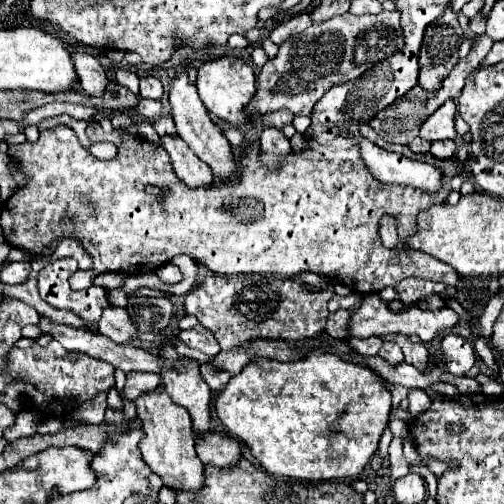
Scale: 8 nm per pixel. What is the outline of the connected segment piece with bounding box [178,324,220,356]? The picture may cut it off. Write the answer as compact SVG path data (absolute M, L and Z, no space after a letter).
M202 324L194 326L192 330L184 330L184 332L180 332L178 338L180 338L186 346L196 348L196 350L202 350L204 354L216 356L216 352L220 352L220 346L218 346L218 342L214 340L214 334L208 332L208 328L204 328Z

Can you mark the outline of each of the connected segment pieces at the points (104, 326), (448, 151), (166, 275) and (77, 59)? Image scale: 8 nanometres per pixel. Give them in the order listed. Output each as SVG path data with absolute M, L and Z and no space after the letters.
M116 306L104 308L104 316L98 322L98 330L116 342L126 342L128 338L138 334L128 312L124 308L116 308Z
M442 140L442 142L432 142L432 148L430 148L430 154L438 160L448 160L452 158L456 152L456 144L452 140Z
M166 264L166 266L158 268L156 274L158 274L158 278L160 278L162 282L166 282L166 284L176 284L176 282L182 280L182 272L180 272L178 266L174 266L174 264Z
M76 50L72 52L72 62L76 68L80 90L86 92L88 96L100 96L100 92L104 92L108 84L108 78L100 60L86 50Z

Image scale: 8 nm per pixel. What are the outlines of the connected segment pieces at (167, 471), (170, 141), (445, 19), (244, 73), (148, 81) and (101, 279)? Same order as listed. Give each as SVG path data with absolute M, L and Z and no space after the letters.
M152 390L142 394L136 400L136 410L142 422L142 430L146 434L146 438L140 440L144 462L152 468L152 472L162 478L168 488L198 492L204 484L204 464L194 450L194 432L188 410L172 404L172 398L164 390Z
M162 136L162 148L168 152L172 160L172 168L176 176L190 188L200 188L200 186L210 186L214 184L212 170L206 162L202 162L190 148L180 140L178 136Z
M452 10L426 28L420 48L420 74L418 86L434 92L442 86L442 80L458 64L458 48L462 44L462 30Z
M228 56L206 62L198 70L196 88L198 88L198 96L204 102L204 106L208 108L208 112L212 112L220 120L226 120L234 126L242 126L242 124L250 122L246 104L250 104L252 96L256 94L256 76L248 62L244 62L240 58L228 58Z
M142 76L140 78L140 96L142 98L152 98L152 100L160 100L162 98L162 82L154 76Z
M100 274L94 278L92 284L100 286L104 290L116 290L116 288L124 286L124 280L126 280L126 276L122 276L122 274Z

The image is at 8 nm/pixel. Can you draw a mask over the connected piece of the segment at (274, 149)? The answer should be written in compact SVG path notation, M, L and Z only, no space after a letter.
M264 128L260 136L260 144L264 148L262 150L264 164L274 166L274 168L278 168L278 162L282 156L288 156L288 152L292 152L290 140L278 128Z

